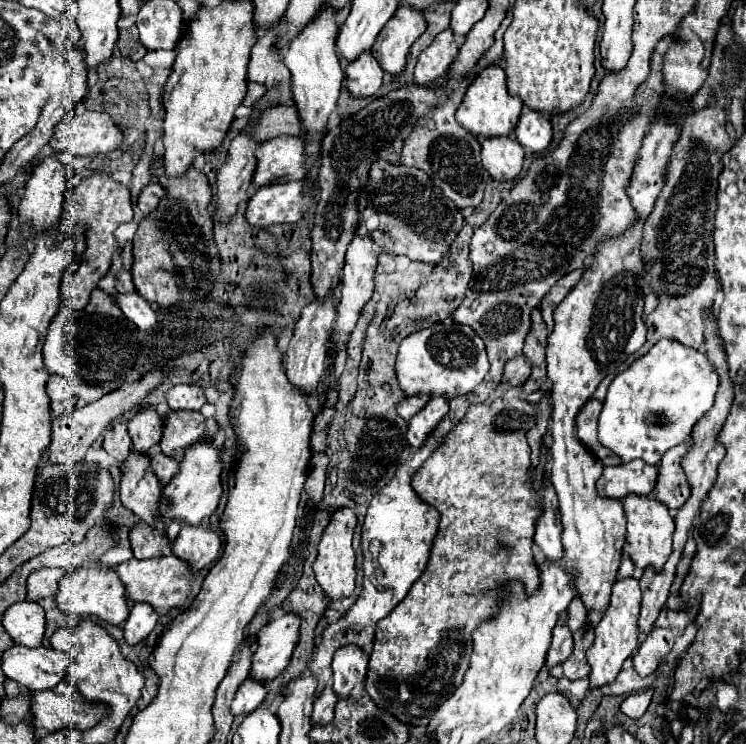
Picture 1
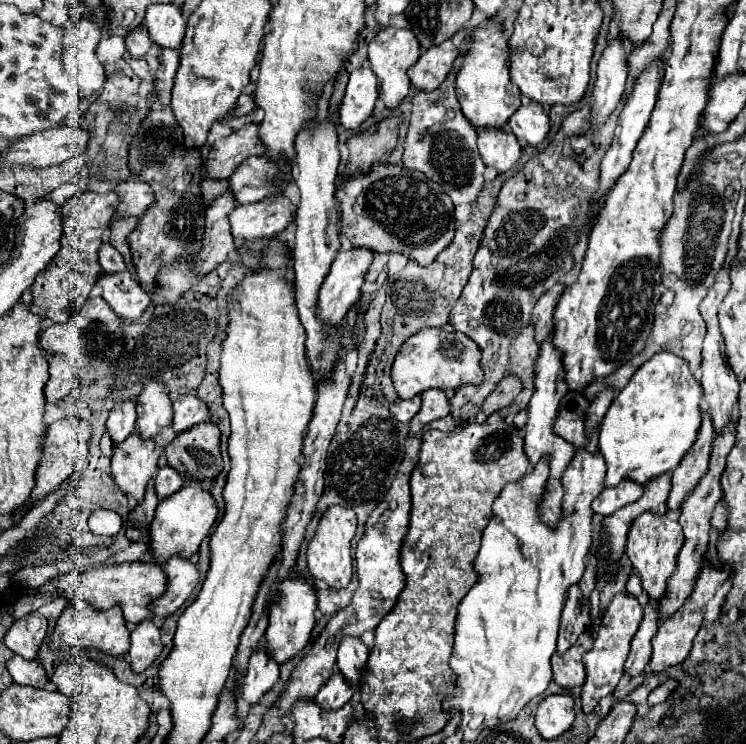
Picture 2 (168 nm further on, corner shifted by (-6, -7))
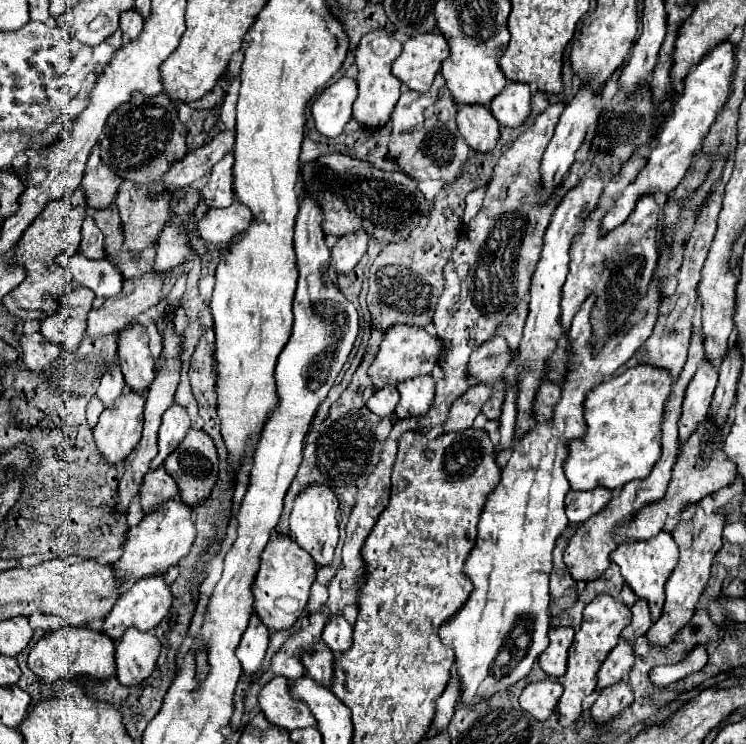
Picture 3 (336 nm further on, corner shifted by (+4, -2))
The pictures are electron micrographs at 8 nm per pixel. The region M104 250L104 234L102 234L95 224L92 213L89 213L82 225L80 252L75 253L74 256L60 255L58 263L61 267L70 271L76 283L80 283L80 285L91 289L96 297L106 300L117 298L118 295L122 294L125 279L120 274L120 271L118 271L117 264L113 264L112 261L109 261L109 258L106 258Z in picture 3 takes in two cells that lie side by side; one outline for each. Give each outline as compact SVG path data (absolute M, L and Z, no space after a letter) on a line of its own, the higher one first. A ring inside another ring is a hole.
M89 213L82 225L80 252L87 258L97 260L106 258L104 250L104 234L95 224L92 213Z
M78 252L74 256L60 255L58 263L70 271L76 283L91 289L96 297L106 300L122 294L125 279L118 271L117 264L113 264L109 258L94 260Z

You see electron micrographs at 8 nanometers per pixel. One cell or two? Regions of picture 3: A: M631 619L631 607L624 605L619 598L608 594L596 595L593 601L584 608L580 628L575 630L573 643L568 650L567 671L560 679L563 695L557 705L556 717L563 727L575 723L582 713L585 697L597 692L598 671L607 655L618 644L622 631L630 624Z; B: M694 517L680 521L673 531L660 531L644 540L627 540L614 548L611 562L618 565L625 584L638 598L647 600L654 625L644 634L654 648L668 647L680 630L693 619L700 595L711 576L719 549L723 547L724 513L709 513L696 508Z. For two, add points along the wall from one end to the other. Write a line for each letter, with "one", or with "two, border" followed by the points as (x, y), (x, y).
A: one
B: two, border (671, 531), (671, 536), (678, 550), (678, 560), (665, 581), (664, 601), (656, 621)

